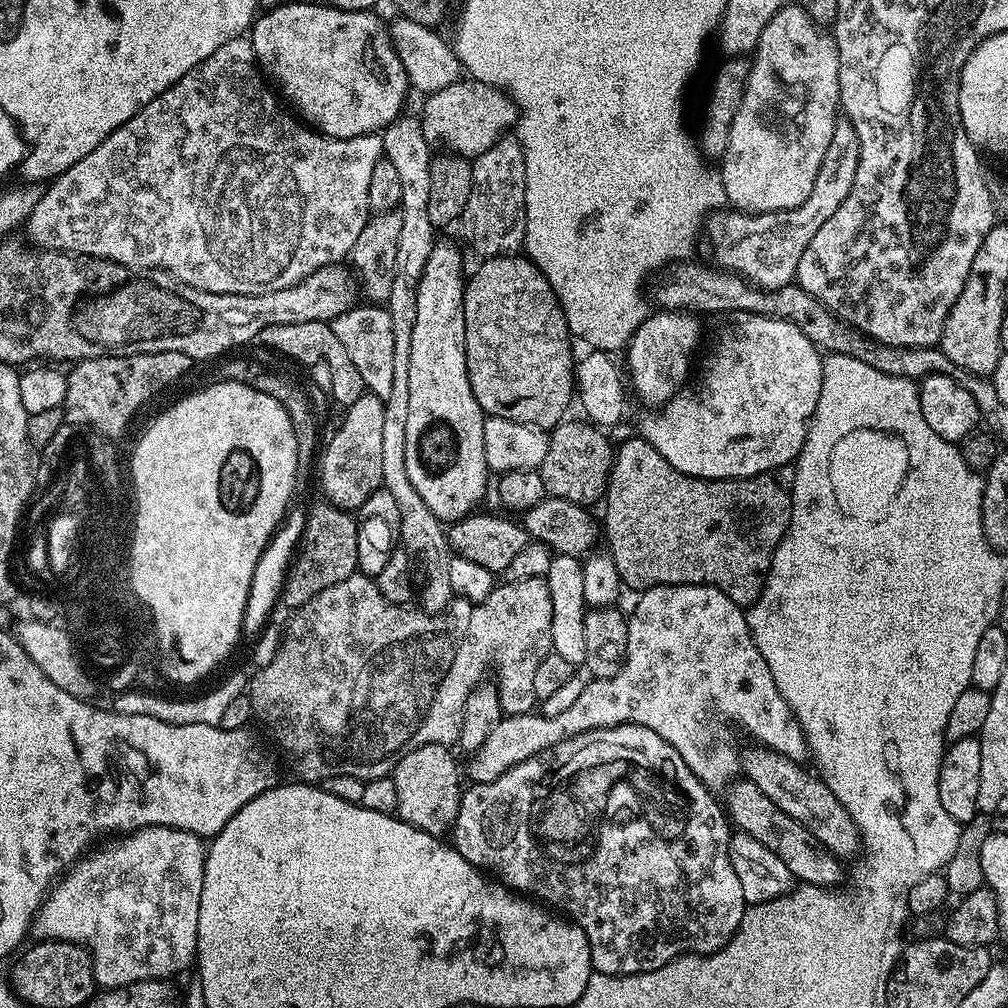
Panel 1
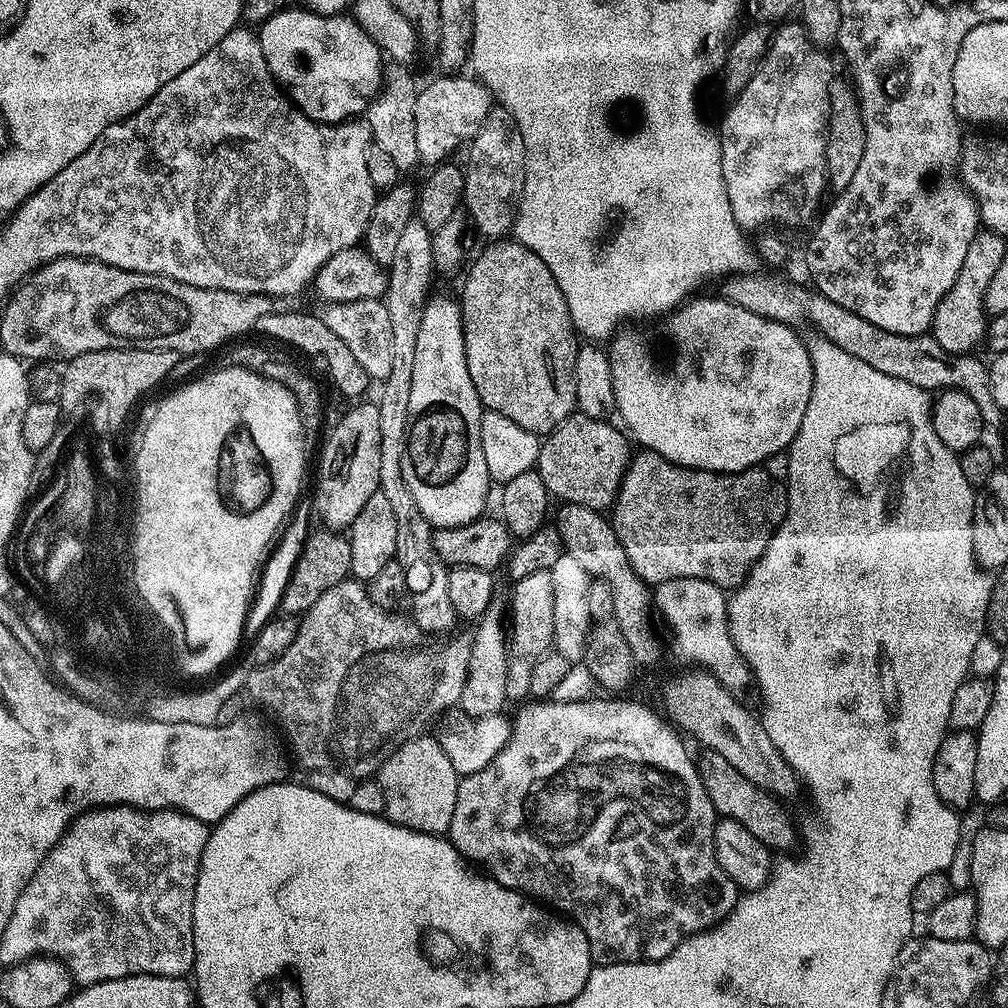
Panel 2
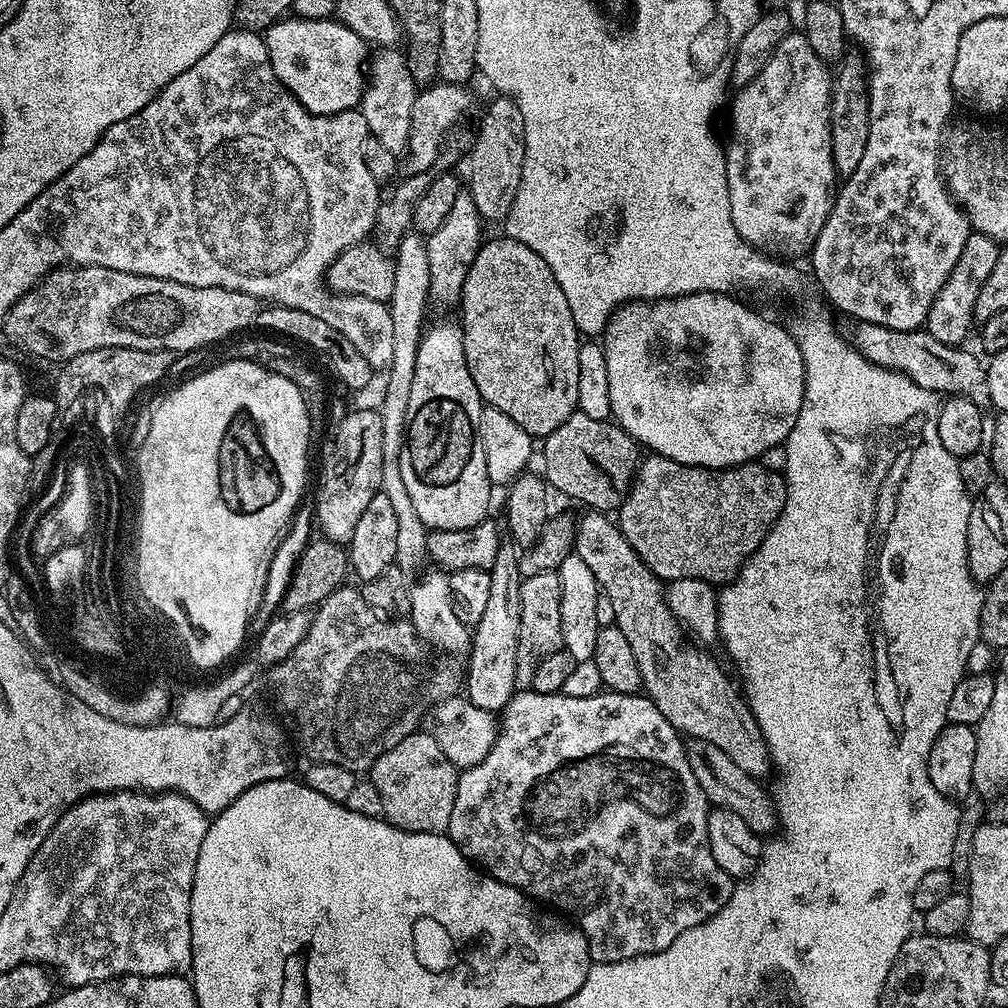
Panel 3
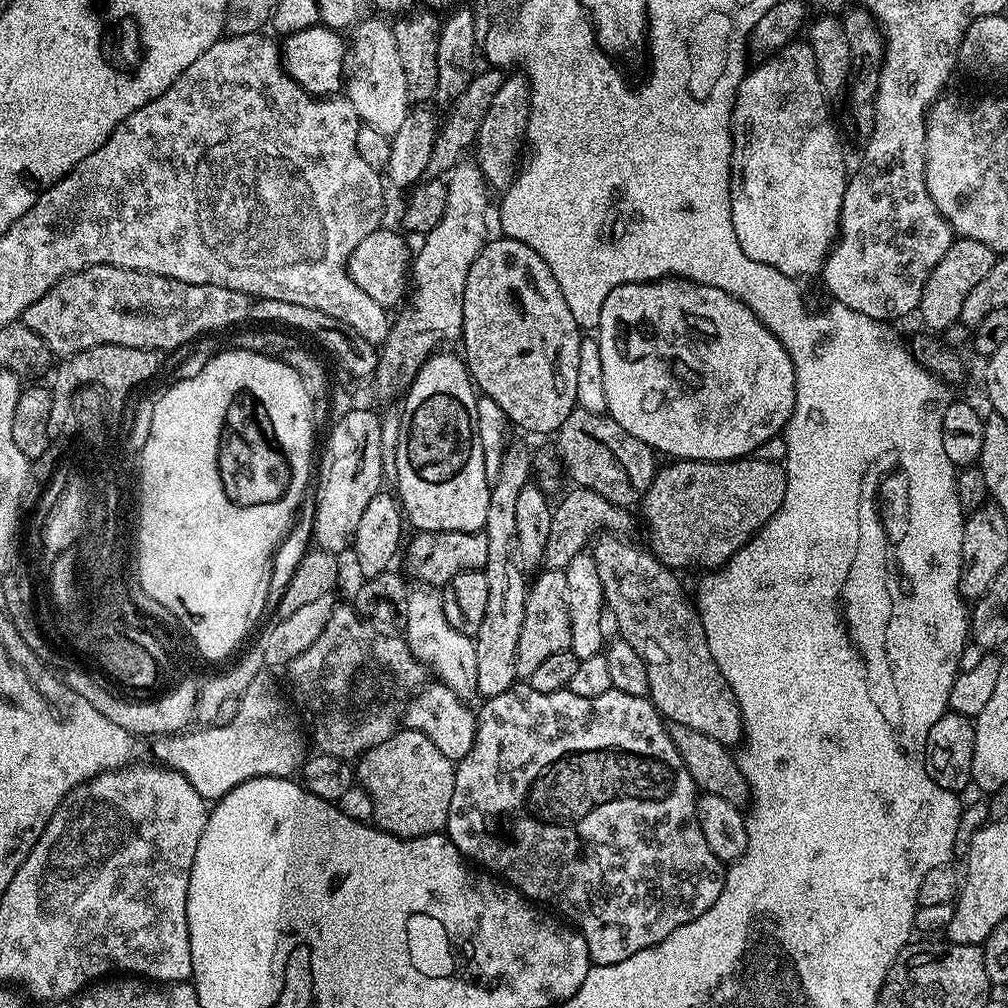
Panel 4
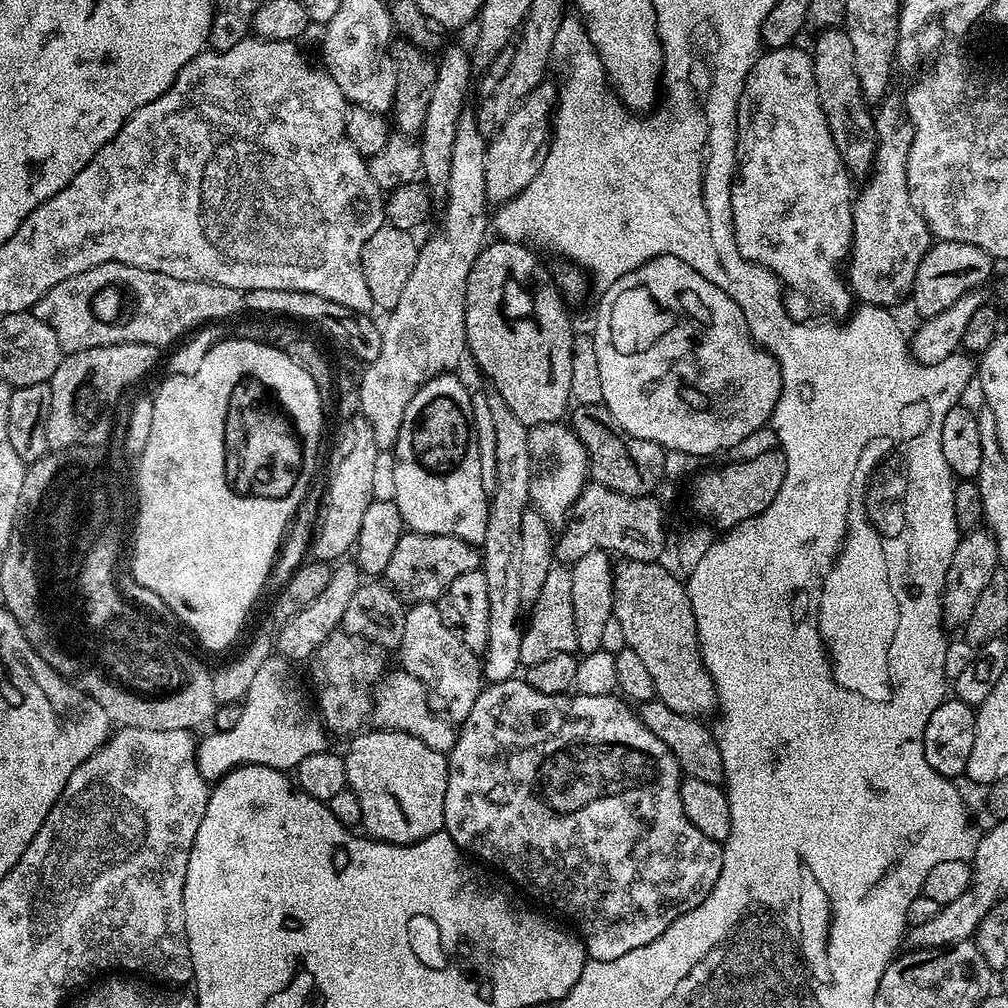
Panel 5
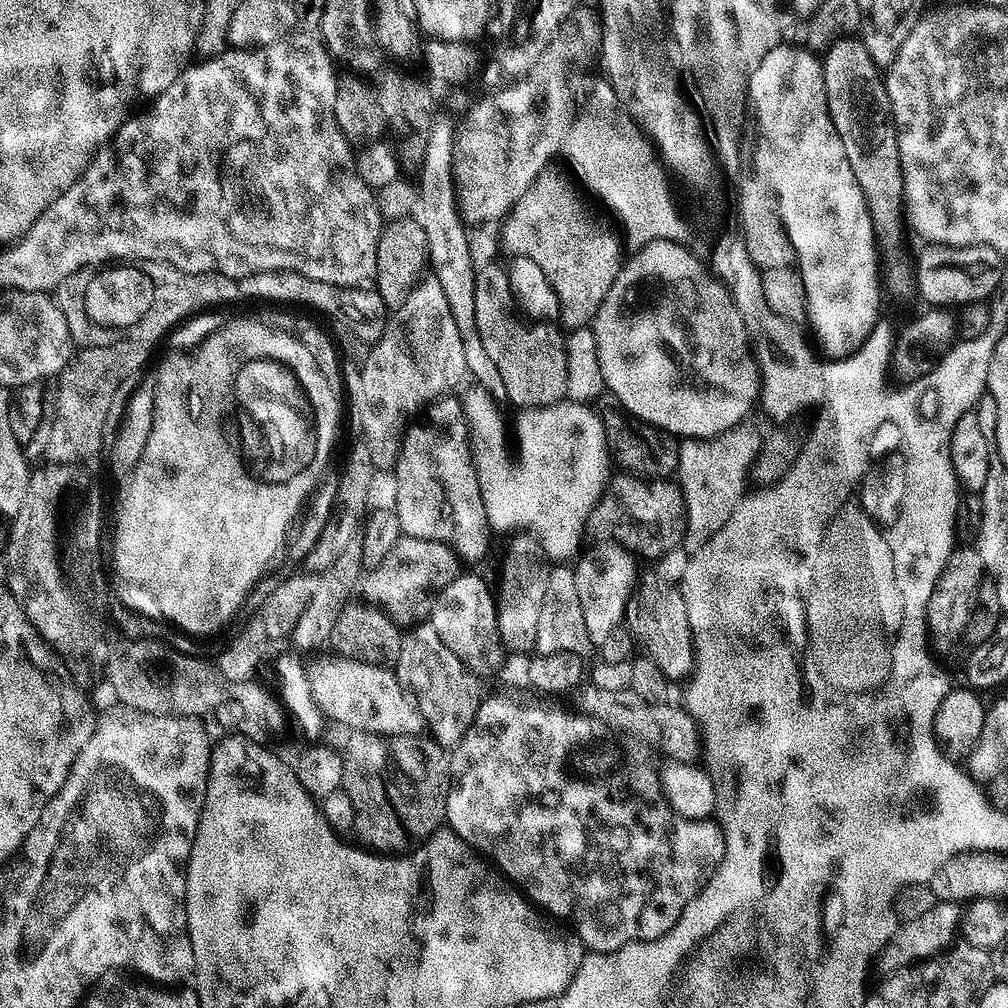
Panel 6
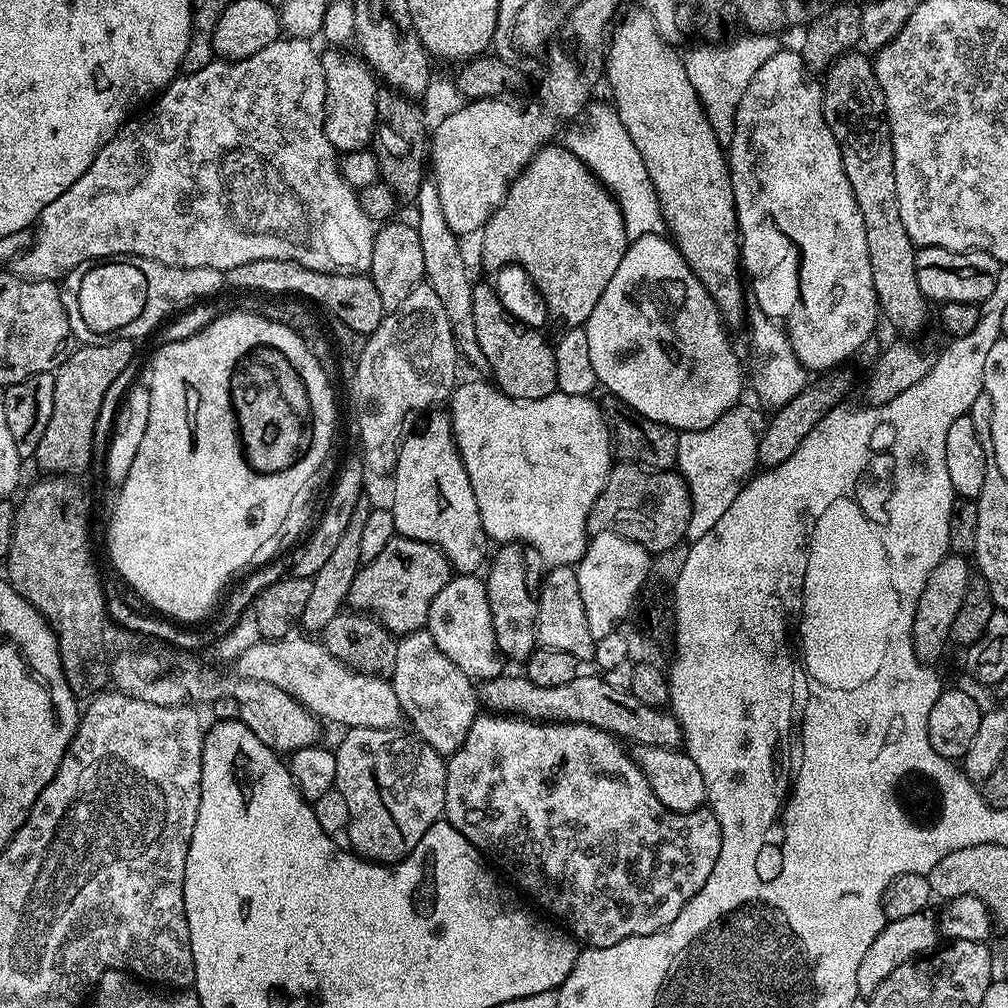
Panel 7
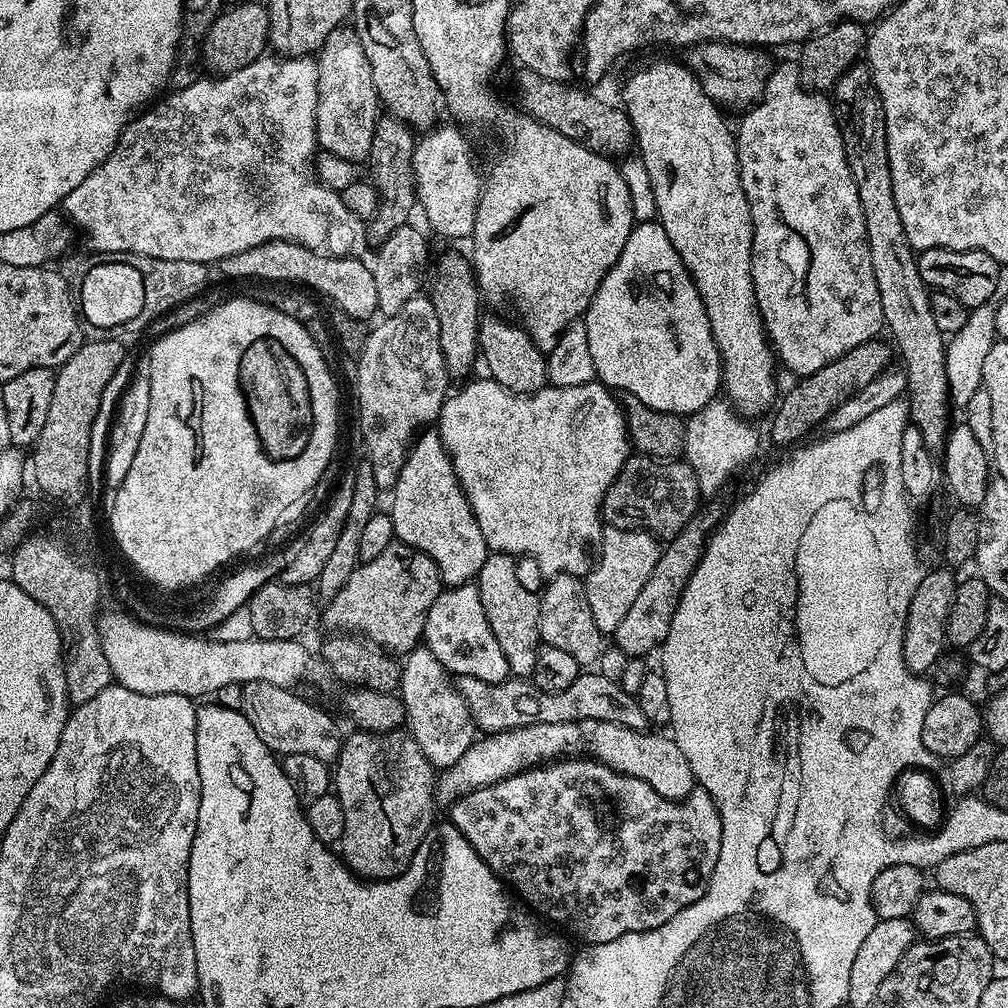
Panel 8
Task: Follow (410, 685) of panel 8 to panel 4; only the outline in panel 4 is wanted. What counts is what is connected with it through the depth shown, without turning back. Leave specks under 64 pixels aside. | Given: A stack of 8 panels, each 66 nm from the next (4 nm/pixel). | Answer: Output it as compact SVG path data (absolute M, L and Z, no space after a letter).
M409 591L406 602L406 626L402 630L402 636L406 641L407 651L408 648L412 651L412 656L418 663L429 664L433 674L436 675L435 679L445 684L454 694L461 698L475 697L478 680L478 654L475 639L450 626L443 599L435 591L420 591L424 592Z

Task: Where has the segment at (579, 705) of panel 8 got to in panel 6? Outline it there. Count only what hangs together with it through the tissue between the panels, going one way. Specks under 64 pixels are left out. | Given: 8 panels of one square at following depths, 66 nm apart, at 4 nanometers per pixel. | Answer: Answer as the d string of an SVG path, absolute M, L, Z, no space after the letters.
M588 686L583 689L583 709L594 714L601 724L621 733L629 732L648 744L653 744L660 752L668 755L669 761L678 764L695 764L702 756L702 739L700 727L696 725L696 719L692 717L688 709L679 703L650 702L646 698L638 698L628 688L622 690L598 690Z

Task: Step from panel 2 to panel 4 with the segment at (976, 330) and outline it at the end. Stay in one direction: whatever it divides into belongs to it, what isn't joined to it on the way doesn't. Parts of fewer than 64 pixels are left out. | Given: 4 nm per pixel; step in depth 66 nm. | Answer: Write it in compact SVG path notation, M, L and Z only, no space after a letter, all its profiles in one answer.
M967 238L953 239L950 250L942 254L942 262L934 266L930 278L926 278L926 286L922 290L922 298L918 309L918 316L924 319L929 333L944 334L959 321L962 312L962 302L966 302L966 294L974 290L977 282L982 282L986 274L990 274L990 266L994 266L997 253L990 246L982 242L974 242Z

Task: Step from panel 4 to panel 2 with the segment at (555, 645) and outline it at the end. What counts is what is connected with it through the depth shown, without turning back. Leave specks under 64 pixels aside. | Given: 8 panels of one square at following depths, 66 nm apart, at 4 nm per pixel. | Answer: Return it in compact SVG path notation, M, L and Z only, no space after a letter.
M539 572L538 574L526 574L526 578L515 581L512 587L512 628L510 624L510 656L511 663L508 665L508 695L513 701L523 701L530 693L530 674L534 670L536 661L542 659L545 654L553 647L552 639L554 638L554 582L550 582L550 572Z

